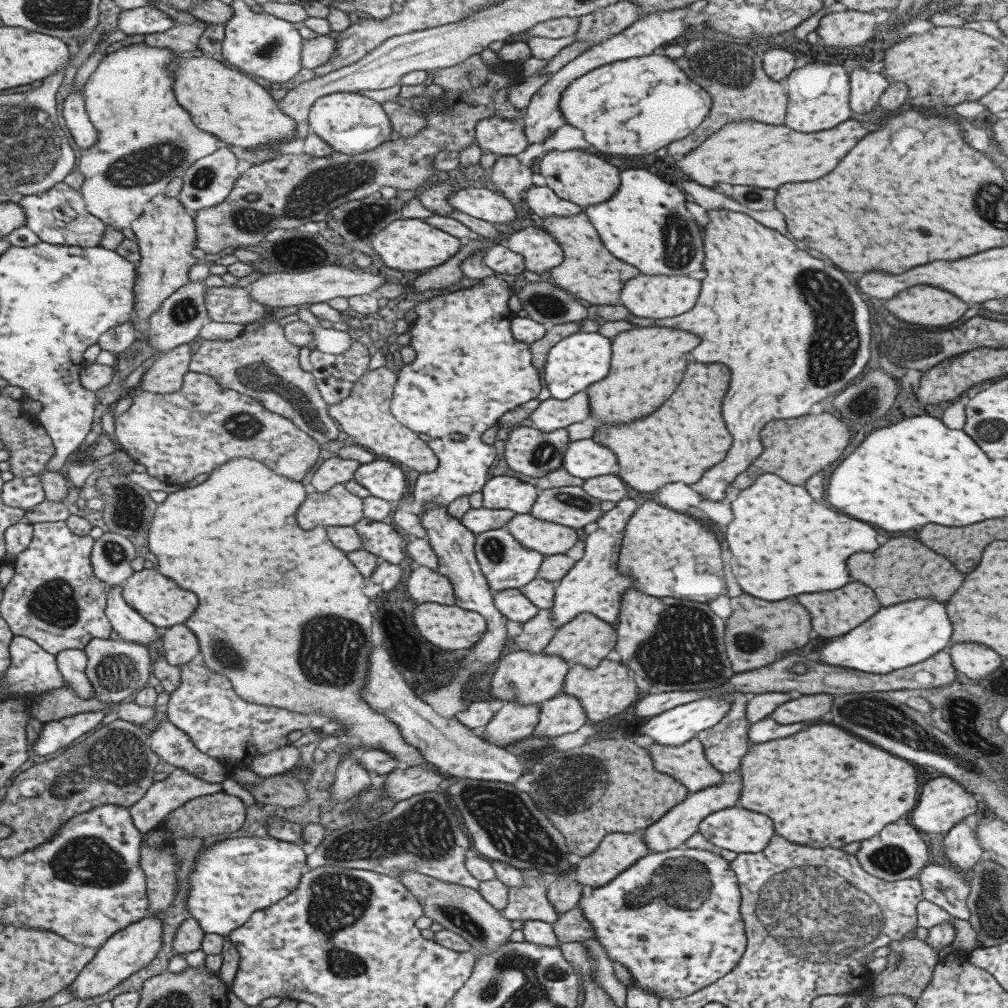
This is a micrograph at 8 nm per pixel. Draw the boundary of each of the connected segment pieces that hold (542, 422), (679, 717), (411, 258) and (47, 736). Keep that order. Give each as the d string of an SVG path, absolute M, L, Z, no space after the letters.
M579 391L565 400L549 397L539 401L528 418L533 428L541 432L551 432L559 428L564 429L573 423L582 422L589 416L587 393Z
M715 696L701 698L692 702L683 703L674 706L669 710L664 710L661 714L656 714L646 719L638 725L639 736L647 736L651 738L651 742L655 744L663 744L663 746L681 746L691 738L695 738L698 732L710 729L711 726L717 724L725 713L729 711L729 704L724 699Z
M407 217L389 222L373 238L373 250L380 256L384 265L399 271L416 271L433 268L443 264L459 251L458 238L435 228L421 218Z
M101 710L86 711L45 722L31 746L31 755L49 755L58 748L71 744L75 738L103 722L104 716L106 713Z

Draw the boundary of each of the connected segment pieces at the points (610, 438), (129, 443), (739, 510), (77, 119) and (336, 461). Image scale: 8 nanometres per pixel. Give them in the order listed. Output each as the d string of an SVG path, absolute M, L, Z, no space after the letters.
M689 362L671 398L655 412L629 424L599 426L590 439L607 446L617 456L617 464L621 466L617 476L638 492L653 493L667 482L691 484L699 480L709 466L719 462L731 444L719 412L727 382L729 374L725 366Z
M185 372L181 388L172 393L159 394L137 390L131 392L132 403L121 415L114 418L113 435L121 444L121 450L137 464L143 464L145 472L165 484L181 484L193 480L199 474L211 472L227 460L243 457L267 466L275 474L300 482L317 461L319 443L305 434L287 418L269 412L250 396L234 390L225 390L215 378L201 372Z
M771 473L761 474L749 488L741 490L731 502L733 520L727 524L725 540L729 550L729 566L735 576L735 582L745 594L751 594L761 600L783 600L787 596L803 592L823 592L835 590L847 584L845 560L859 550L875 550L875 530L855 518L837 514L821 504L815 504L811 496L801 486L793 486L779 476Z
M72 86L69 95L63 99L61 112L65 125L78 147L85 149L95 144L98 132L87 118L82 91L77 91Z
M330 457L322 461L310 478L310 484L320 493L329 490L333 485L343 485L353 478L355 469L360 464L356 460Z

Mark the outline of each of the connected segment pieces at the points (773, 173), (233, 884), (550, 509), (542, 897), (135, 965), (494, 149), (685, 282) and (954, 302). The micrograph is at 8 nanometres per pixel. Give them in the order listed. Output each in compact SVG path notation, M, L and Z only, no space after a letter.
M741 120L725 124L695 150L676 161L672 160L671 167L676 167L701 186L731 184L775 188L785 182L805 182L827 174L855 146L855 142L863 138L863 134L867 134L867 130L855 120L847 120L831 130L821 130L815 134L799 134L787 126Z
M219 837L213 846L195 852L194 870L187 875L186 906L207 934L227 936L247 922L249 915L278 903L297 886L305 871L306 855L297 843L267 838Z
M543 489L537 493L528 513L535 519L577 530L595 522L601 516L601 509L591 508L590 503L579 497L564 497Z
M523 874L525 886L507 892L507 903L500 913L507 920L539 920L551 923L559 917L555 908L546 900L548 877L543 875L526 876Z
M147 914L145 917L127 925L127 927L115 931L96 952L89 962L83 966L77 978L67 987L73 993L73 998L85 999L100 994L105 994L121 980L127 978L133 972L137 972L153 961L155 954L161 948L161 934L163 934L163 916Z
M481 118L475 122L474 140L481 153L495 157L515 157L528 146L523 134L523 118Z
M639 274L625 282L621 288L621 304L633 317L651 318L651 320L674 317L693 308L699 294L699 280L689 276L645 276Z
M911 286L883 304L893 316L911 322L911 326L929 327L955 322L969 307L957 296L933 286Z

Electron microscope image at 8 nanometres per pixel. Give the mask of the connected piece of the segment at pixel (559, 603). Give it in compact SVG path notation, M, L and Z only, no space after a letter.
M631 498L619 499L615 506L606 511L599 520L597 528L590 534L586 534L582 557L573 563L573 566L555 584L553 604L550 608L550 620L555 622L555 628L575 619L581 612L594 614L607 625L617 624L621 596L633 587L633 581L629 576L621 576L617 570L617 557L619 547L623 539L623 531L629 517L633 515L638 504Z

